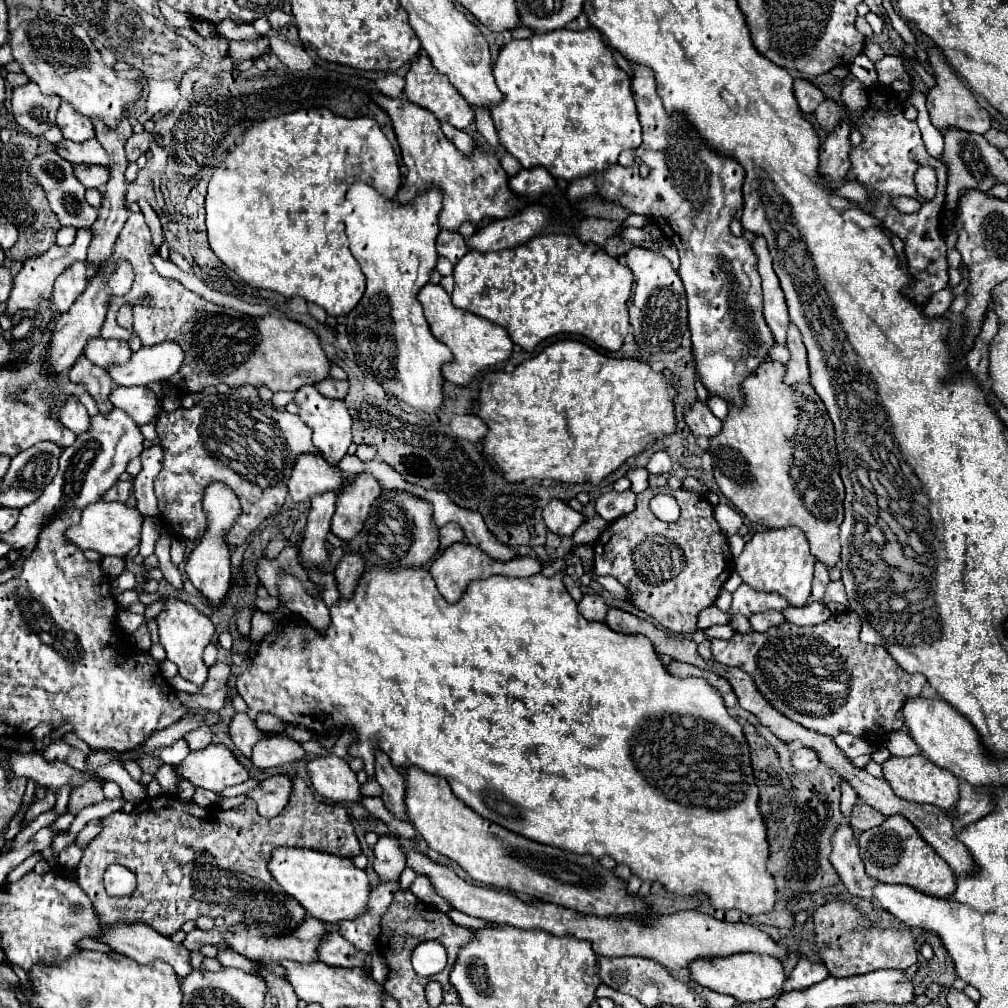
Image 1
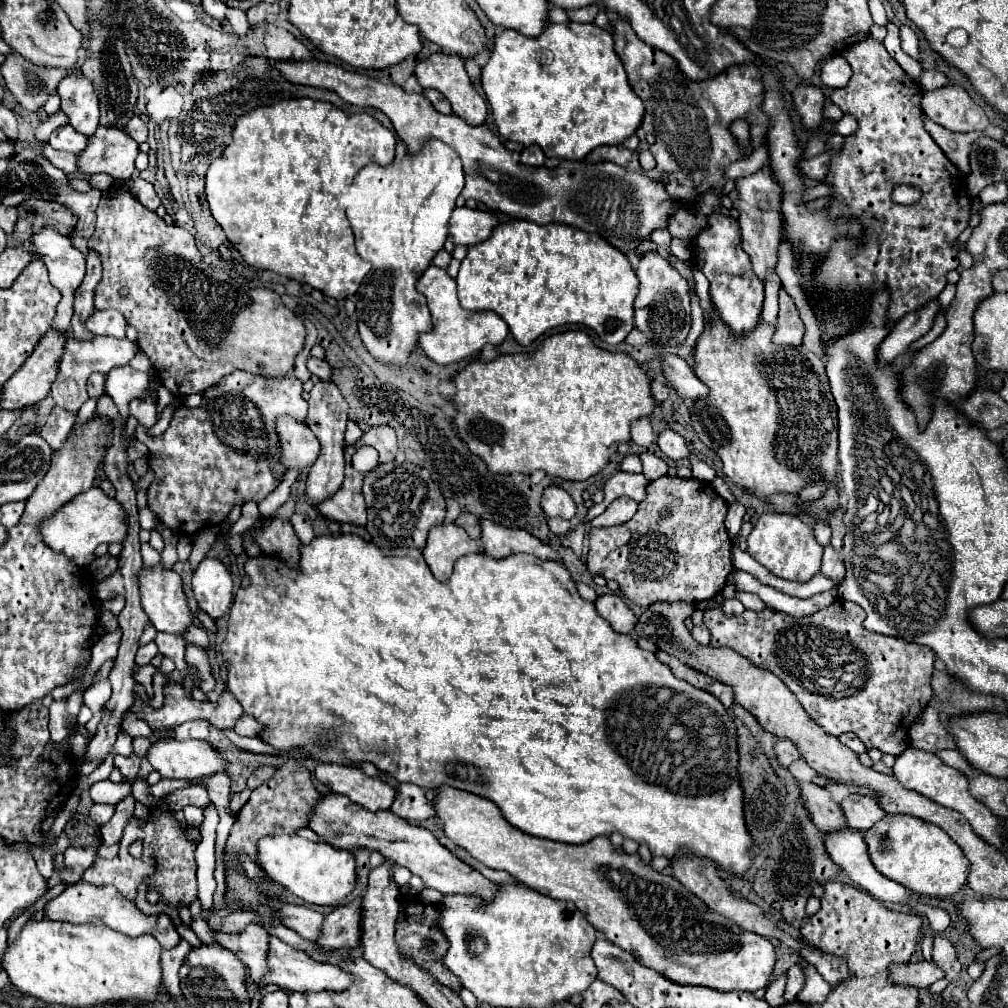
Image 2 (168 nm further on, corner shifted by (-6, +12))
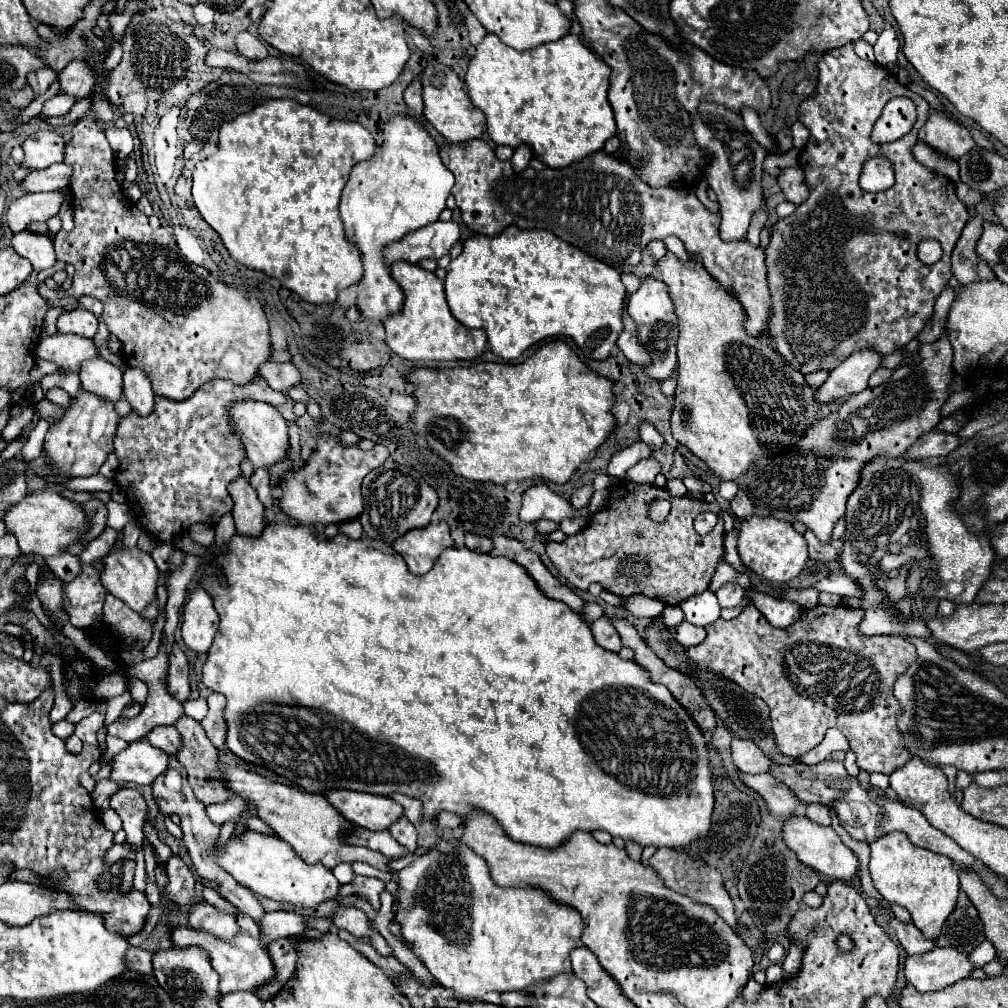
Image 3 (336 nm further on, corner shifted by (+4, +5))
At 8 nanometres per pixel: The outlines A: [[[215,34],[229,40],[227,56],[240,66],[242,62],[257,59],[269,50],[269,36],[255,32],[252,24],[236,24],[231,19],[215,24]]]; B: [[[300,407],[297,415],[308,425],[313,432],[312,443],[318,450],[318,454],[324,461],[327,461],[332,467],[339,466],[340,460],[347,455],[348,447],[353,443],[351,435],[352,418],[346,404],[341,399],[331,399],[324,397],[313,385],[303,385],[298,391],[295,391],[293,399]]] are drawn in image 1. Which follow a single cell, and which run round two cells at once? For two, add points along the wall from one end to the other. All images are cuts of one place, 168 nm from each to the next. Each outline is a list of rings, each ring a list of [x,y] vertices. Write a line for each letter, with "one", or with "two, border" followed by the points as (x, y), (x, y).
A: two, border (261, 36), (255, 39), (229, 40)
B: one

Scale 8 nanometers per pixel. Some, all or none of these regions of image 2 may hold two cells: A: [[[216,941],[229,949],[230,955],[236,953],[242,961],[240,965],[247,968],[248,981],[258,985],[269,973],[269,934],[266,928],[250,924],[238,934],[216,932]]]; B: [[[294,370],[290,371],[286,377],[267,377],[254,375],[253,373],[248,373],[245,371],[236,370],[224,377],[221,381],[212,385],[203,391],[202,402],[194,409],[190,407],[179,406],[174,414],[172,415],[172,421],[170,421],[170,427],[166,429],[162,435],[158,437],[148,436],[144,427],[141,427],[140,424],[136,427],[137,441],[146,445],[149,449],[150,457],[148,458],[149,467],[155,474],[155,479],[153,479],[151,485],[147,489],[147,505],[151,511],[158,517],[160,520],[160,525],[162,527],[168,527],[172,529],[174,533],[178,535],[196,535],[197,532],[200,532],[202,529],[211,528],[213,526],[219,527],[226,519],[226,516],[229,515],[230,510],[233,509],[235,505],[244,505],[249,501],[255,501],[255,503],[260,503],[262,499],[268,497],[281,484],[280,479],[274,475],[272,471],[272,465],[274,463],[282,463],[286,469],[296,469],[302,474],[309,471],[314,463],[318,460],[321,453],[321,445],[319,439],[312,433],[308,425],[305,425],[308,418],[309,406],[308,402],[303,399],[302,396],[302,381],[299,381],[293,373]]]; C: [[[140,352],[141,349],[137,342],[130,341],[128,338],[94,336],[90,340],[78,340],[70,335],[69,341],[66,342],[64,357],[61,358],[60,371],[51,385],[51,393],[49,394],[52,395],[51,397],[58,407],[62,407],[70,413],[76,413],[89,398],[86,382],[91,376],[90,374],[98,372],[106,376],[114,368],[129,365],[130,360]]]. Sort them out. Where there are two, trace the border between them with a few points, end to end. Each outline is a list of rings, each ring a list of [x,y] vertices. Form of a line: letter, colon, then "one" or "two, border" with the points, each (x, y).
A: one
B: two, border (304, 424), (288, 415), (281, 416), (275, 422), (275, 430), (280, 447), (280, 461)
C: one

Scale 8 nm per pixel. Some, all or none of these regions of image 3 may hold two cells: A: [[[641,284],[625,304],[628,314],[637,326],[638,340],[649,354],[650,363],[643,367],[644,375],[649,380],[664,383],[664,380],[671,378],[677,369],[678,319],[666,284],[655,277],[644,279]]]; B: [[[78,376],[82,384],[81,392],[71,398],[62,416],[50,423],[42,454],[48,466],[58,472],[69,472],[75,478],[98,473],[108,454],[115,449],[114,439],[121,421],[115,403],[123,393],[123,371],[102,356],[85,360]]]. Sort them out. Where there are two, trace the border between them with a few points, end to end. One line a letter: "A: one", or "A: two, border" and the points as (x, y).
A: one
B: two, border (81, 390), (90, 391), (114, 403)

